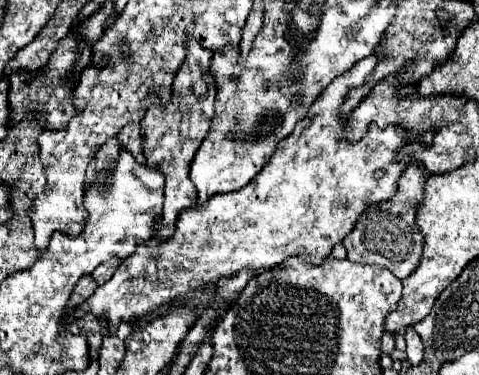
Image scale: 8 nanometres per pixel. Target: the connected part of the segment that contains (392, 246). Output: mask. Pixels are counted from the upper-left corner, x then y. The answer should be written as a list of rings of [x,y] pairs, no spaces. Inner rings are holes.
[[[411,164],[401,178],[397,180],[397,192],[389,202],[371,206],[361,214],[357,226],[345,236],[345,250],[347,258],[357,264],[377,264],[391,270],[397,278],[407,278],[421,260],[421,232],[415,224],[415,212],[423,198],[423,184],[425,184],[425,170],[421,166]]]

